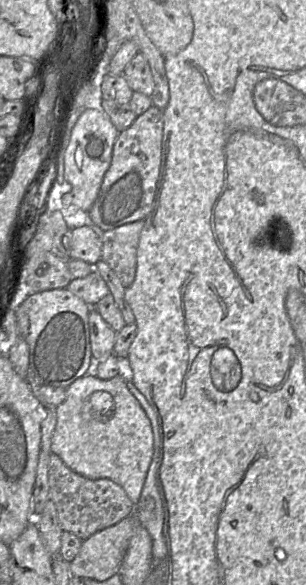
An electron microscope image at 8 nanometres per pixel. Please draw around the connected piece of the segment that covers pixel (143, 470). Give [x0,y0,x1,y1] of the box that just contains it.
[51,374,153,508]

